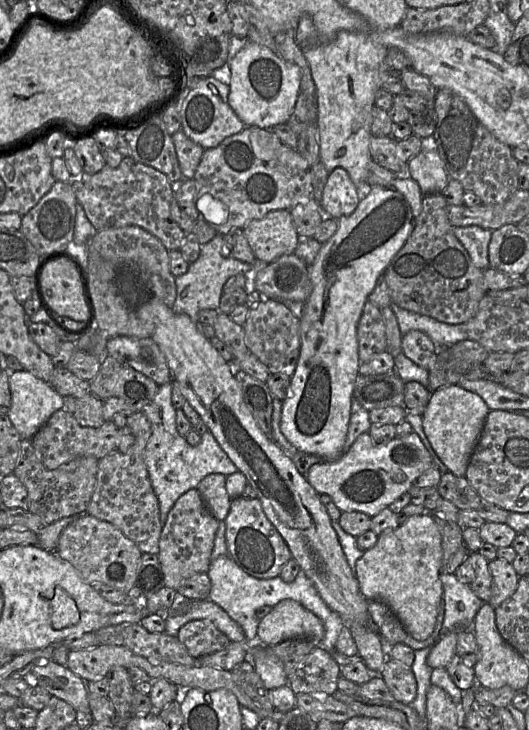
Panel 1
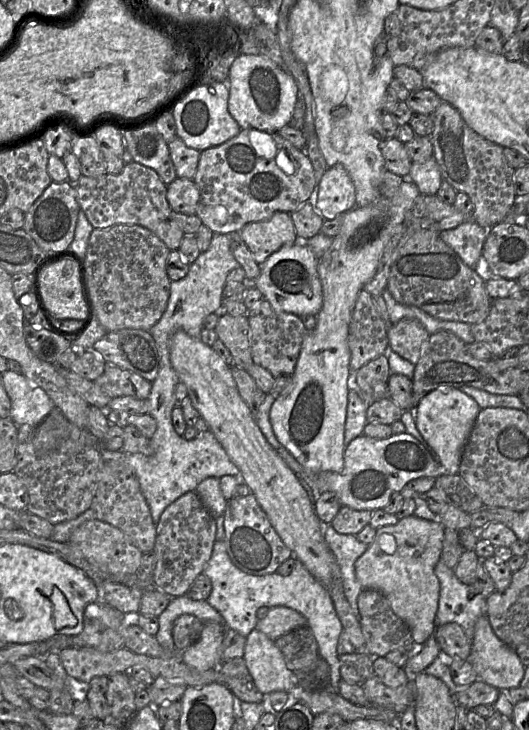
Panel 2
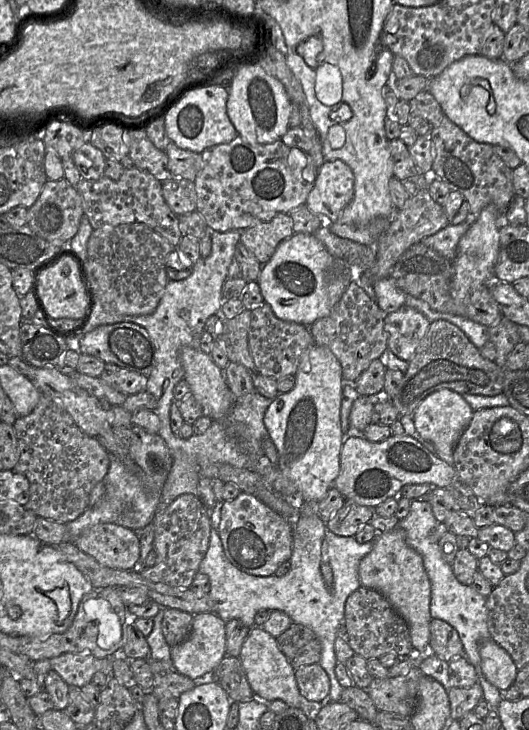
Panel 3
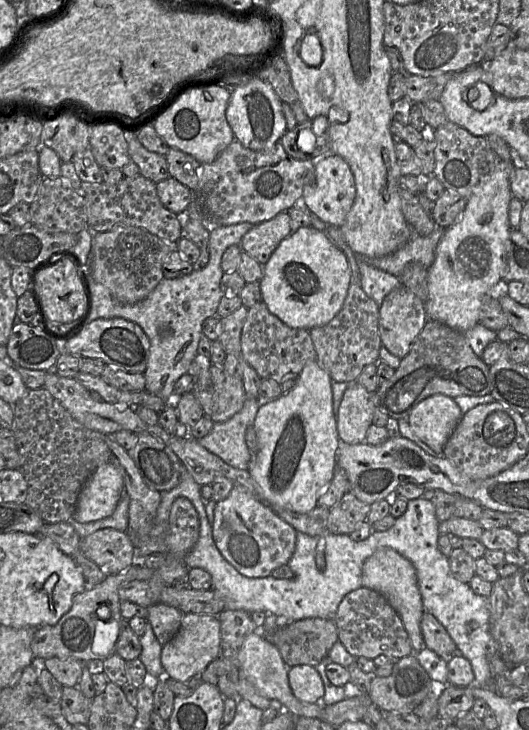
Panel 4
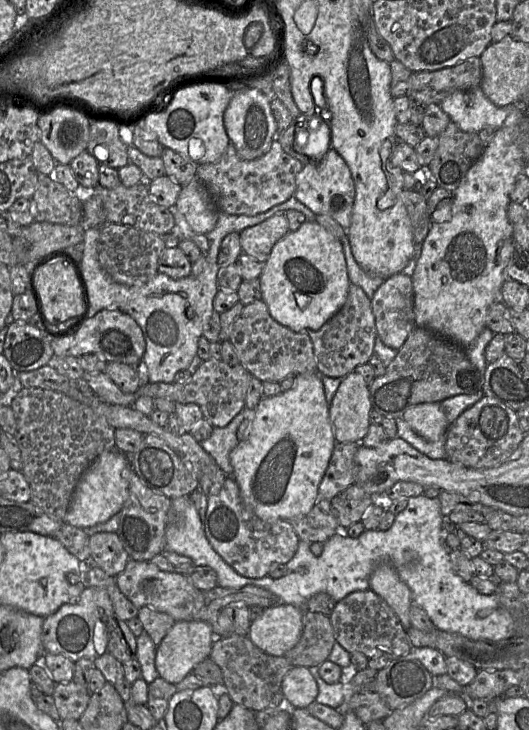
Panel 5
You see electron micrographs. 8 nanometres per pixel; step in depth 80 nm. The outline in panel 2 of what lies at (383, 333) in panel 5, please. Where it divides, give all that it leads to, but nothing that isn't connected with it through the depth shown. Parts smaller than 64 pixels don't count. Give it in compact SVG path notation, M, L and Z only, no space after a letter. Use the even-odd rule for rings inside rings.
M411 318L392 324L387 334L389 348L414 365L425 351L430 336L421 322Z

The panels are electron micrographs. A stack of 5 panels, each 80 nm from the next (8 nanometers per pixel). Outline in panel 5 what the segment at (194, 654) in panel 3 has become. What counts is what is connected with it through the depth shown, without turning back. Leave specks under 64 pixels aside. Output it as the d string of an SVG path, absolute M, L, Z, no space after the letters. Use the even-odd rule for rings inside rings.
M205 621L176 622L157 646L155 666L159 677L171 684L181 682L197 664L209 658L214 639L212 627Z

